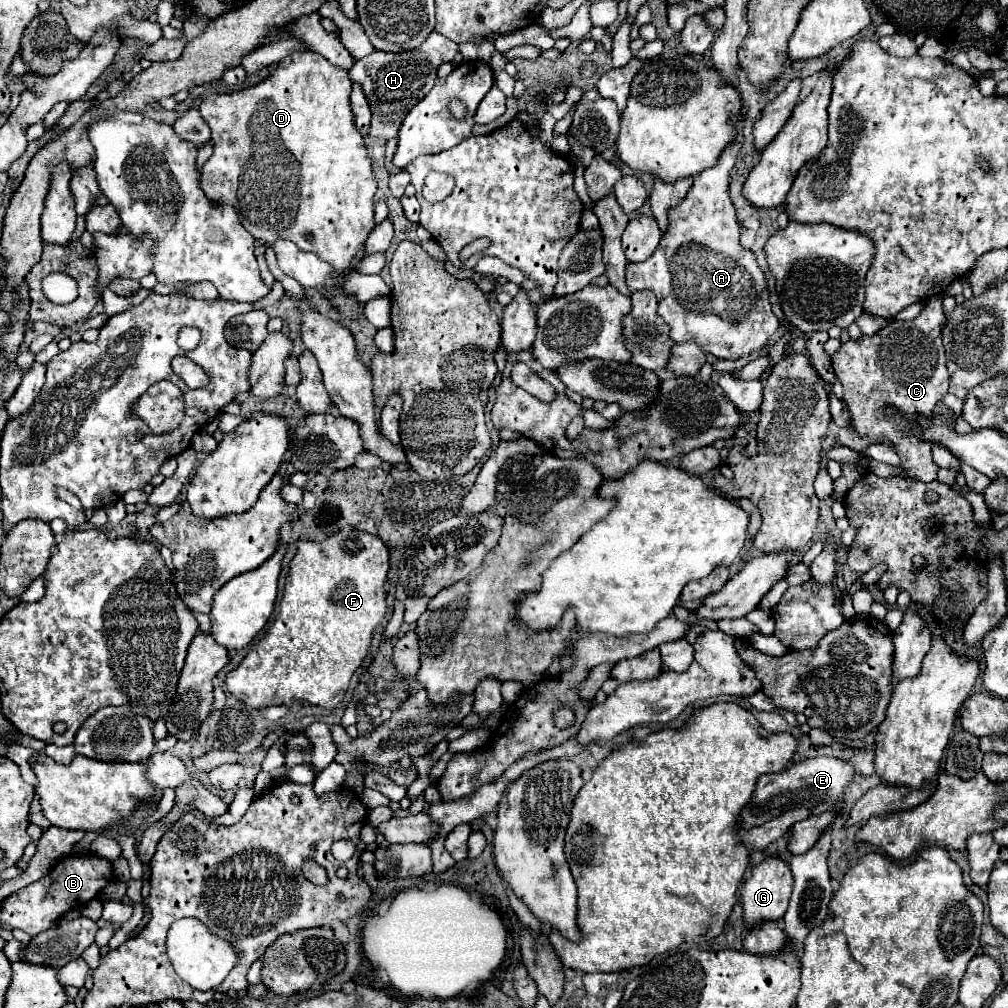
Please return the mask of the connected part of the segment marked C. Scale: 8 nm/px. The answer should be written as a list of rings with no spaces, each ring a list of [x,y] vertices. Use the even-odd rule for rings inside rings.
[[[933,295],[917,319],[893,321],[875,335],[863,335],[851,339],[839,347],[833,355],[833,369],[843,385],[843,401],[851,413],[853,429],[867,437],[869,443],[889,441],[895,453],[901,457],[901,477],[929,483],[937,477],[939,467],[931,457],[931,443],[927,439],[907,435],[907,427],[915,425],[919,417],[929,419],[933,407],[947,393],[949,373],[945,367],[945,351],[941,343],[941,327],[945,313],[941,297]],[[887,407],[895,407],[903,423],[895,423],[883,417]]]

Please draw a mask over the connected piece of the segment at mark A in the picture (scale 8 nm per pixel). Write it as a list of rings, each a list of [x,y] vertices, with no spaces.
[[[731,147],[721,155],[719,163],[695,177],[693,187],[685,199],[669,209],[669,229],[663,235],[657,251],[643,263],[627,265],[627,287],[631,291],[651,289],[657,295],[657,313],[671,327],[671,339],[675,343],[693,341],[719,359],[739,359],[755,349],[761,349],[773,335],[779,333],[779,319],[771,311],[767,299],[767,279],[759,269],[755,255],[739,243],[739,223],[735,207],[729,199],[729,171],[735,165]]]

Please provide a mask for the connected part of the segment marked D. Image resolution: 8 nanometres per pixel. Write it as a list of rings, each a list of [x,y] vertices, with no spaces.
[[[305,51],[305,53],[293,53],[293,55],[283,57],[275,65],[275,71],[271,73],[271,77],[265,79],[263,83],[255,85],[255,87],[249,87],[249,89],[243,89],[243,91],[235,91],[235,93],[229,93],[229,95],[209,95],[201,103],[199,111],[201,111],[203,119],[209,123],[211,131],[213,131],[213,155],[203,165],[201,187],[203,187],[203,191],[211,199],[223,201],[223,203],[231,203],[235,207],[235,211],[239,211],[239,219],[241,219],[243,227],[247,227],[247,231],[256,240],[261,239],[267,243],[272,243],[272,237],[285,237],[285,239],[297,243],[297,247],[301,251],[315,253],[319,259],[327,261],[333,267],[333,273],[331,273],[331,279],[325,281],[319,287],[319,291],[325,293],[325,295],[329,295],[333,307],[337,307],[345,317],[357,317],[359,315],[357,313],[359,311],[359,301],[343,289],[343,277],[345,277],[347,271],[355,269],[357,263],[365,257],[365,239],[369,237],[369,233],[375,227],[375,221],[373,221],[373,215],[375,215],[373,195],[375,195],[375,189],[377,189],[377,181],[375,181],[375,175],[373,175],[371,159],[367,155],[363,137],[359,135],[359,131],[353,125],[353,113],[351,113],[349,93],[351,93],[351,79],[349,79],[347,71],[339,71],[335,65],[331,65],[327,59],[323,59],[323,55],[314,51]]]

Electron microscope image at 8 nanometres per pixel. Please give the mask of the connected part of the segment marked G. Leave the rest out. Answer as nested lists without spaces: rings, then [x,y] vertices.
[[[765,855],[765,859],[751,871],[751,877],[747,877],[741,887],[745,927],[751,929],[763,921],[777,921],[779,917],[783,917],[789,905],[791,891],[793,891],[793,875],[789,865],[779,855]]]

